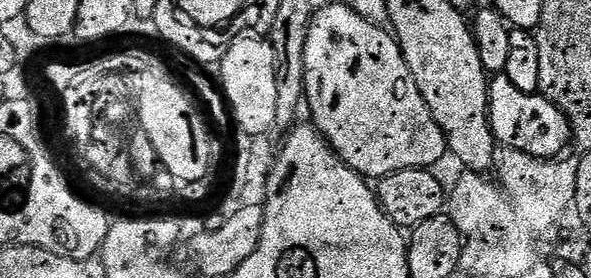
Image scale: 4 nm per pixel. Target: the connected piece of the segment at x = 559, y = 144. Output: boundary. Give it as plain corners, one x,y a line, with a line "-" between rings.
504,75
494,76
489,86
489,121
493,124
493,135
506,150
526,153
542,159
560,158
560,153
574,140
573,123
564,110
540,92
524,93

